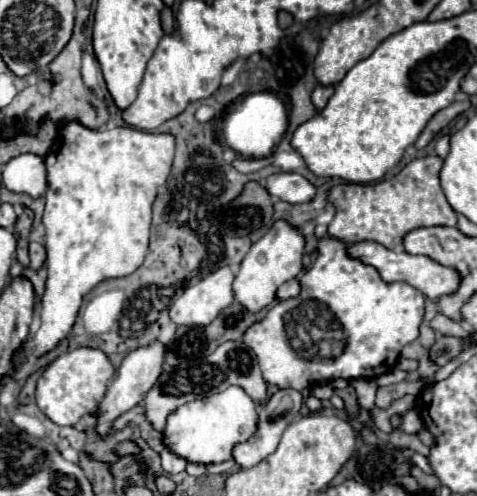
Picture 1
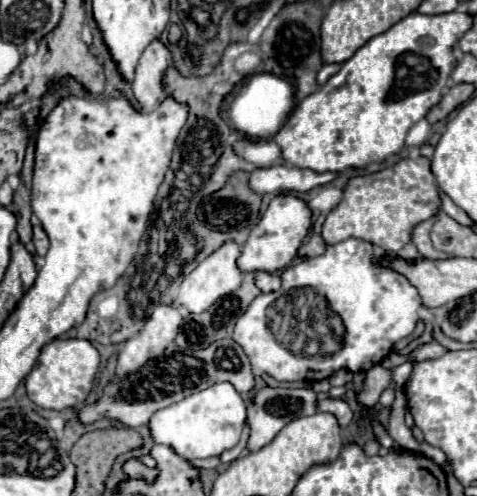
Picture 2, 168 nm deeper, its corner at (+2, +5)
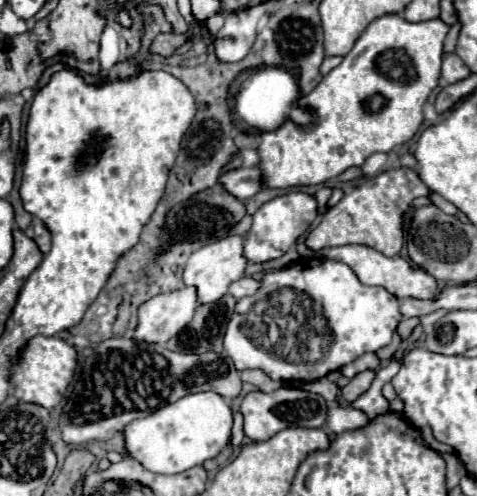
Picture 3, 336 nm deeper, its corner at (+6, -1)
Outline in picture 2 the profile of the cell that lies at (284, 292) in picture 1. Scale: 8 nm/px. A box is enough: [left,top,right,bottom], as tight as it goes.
[255,273,281,293]

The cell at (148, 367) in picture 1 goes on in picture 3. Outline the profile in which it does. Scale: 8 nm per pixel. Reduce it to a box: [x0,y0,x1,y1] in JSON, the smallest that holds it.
[133,287,197,343]

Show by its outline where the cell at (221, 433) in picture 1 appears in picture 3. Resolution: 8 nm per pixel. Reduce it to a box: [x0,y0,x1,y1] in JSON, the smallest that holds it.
[125,391,233,475]

